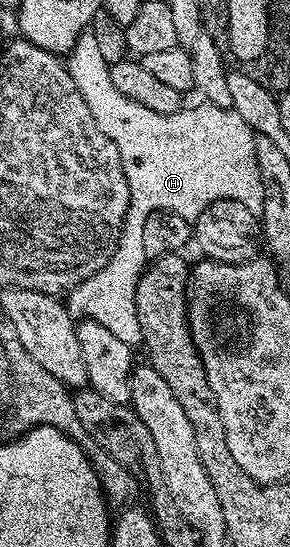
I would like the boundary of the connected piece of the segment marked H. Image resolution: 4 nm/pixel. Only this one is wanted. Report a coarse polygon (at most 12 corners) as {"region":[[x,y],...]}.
{"region":[[90,32],[65,65],[131,197],[113,256],[70,291],[134,347],[145,220],[221,200],[262,215],[257,135],[225,106],[149,108]]}

